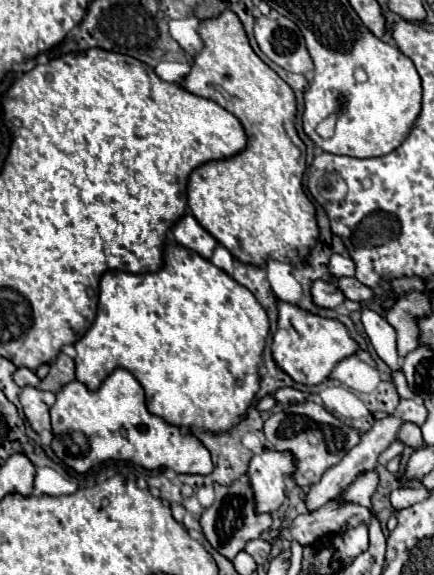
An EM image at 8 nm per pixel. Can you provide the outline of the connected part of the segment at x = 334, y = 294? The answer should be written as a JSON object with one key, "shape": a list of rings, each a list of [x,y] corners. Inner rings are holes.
{"shape":[[[318,279],[312,285],[312,299],[318,307],[330,307],[336,309],[346,297],[344,293],[336,287],[332,279]]]}

